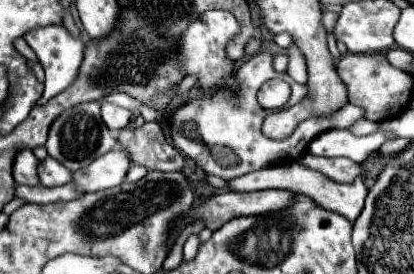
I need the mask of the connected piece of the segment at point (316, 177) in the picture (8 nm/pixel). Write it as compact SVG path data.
M291 162L287 166L277 164L277 166L269 166L265 170L259 170L259 172L251 172L251 174L233 178L233 180L227 182L227 188L233 190L233 192L253 192L253 190L277 188L277 190L289 190L289 192L295 192L295 194L305 194L305 196L313 198L319 206L333 210L333 212L345 216L351 222L361 214L363 202L365 202L365 196L367 196L367 188L363 184L363 178L355 178L355 182L351 182L351 184L339 184L339 182L333 182L331 178L327 178L325 174L319 174L317 170L305 168L299 162Z

